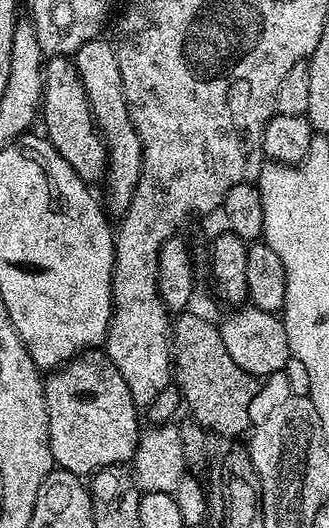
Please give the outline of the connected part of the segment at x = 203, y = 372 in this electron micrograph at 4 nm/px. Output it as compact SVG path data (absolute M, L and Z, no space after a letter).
M184 310L174 317L171 325L173 353L173 380L183 394L183 402L190 419L196 420L204 430L219 436L239 436L251 427L249 406L259 393L260 381L250 376L225 350L221 342L219 324L210 324L195 310Z

